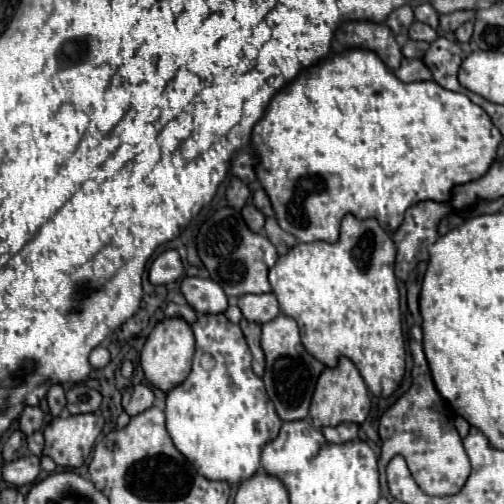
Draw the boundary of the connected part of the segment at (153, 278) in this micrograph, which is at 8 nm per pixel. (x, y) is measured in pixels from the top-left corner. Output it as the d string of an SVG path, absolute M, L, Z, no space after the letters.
M164 250L150 266L150 282L152 284L168 284L176 282L184 274L180 254L176 250Z

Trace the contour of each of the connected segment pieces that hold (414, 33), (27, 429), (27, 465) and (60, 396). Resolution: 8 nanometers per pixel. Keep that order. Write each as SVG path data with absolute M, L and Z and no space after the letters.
M418 20L410 26L408 36L410 36L410 40L426 40L426 42L434 42L438 38L438 34L436 34L434 28L430 28L428 24L418 22Z
M26 406L24 412L20 414L20 430L24 434L34 434L36 430L42 428L44 422L44 412L38 406Z
M30 454L26 458L18 458L14 462L6 462L2 466L2 478L8 484L14 486L24 486L24 484L32 484L38 478L40 472L40 458Z
M52 384L50 390L48 390L48 406L50 406L50 412L52 416L58 416L60 410L64 408L66 404L66 398L64 398L64 388L60 384Z

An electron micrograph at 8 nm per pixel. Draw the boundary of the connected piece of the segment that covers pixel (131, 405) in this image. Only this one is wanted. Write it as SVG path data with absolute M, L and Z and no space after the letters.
M136 384L130 386L124 394L122 394L122 408L126 410L128 416L136 416L144 410L148 410L154 404L154 392L150 386L146 384Z

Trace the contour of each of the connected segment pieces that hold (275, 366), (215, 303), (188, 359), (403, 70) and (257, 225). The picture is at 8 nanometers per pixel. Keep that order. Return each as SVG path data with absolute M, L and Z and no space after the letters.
M280 314L278 318L262 324L262 350L266 354L266 372L262 376L266 392L270 400L276 406L276 412L282 420L302 420L308 416L310 398L316 386L316 380L320 372L324 370L324 364L318 362L314 356L310 356L302 342L300 342L300 330L294 318Z
M182 278L180 292L186 298L186 302L198 312L198 314L220 314L228 306L228 298L224 290L206 278Z
M166 318L160 324L156 324L156 328L150 332L140 352L140 366L144 370L146 380L154 388L168 392L186 380L192 368L192 356L194 356L194 336L190 326L182 318Z
M404 58L400 68L394 72L402 82L416 82L416 80L432 80L430 70L422 60L410 60Z
M252 204L248 206L244 206L242 208L242 218L244 218L244 222L250 226L250 230L254 230L254 232L260 232L262 228L264 228L264 220L266 220L266 216L258 210L258 208L254 208Z

